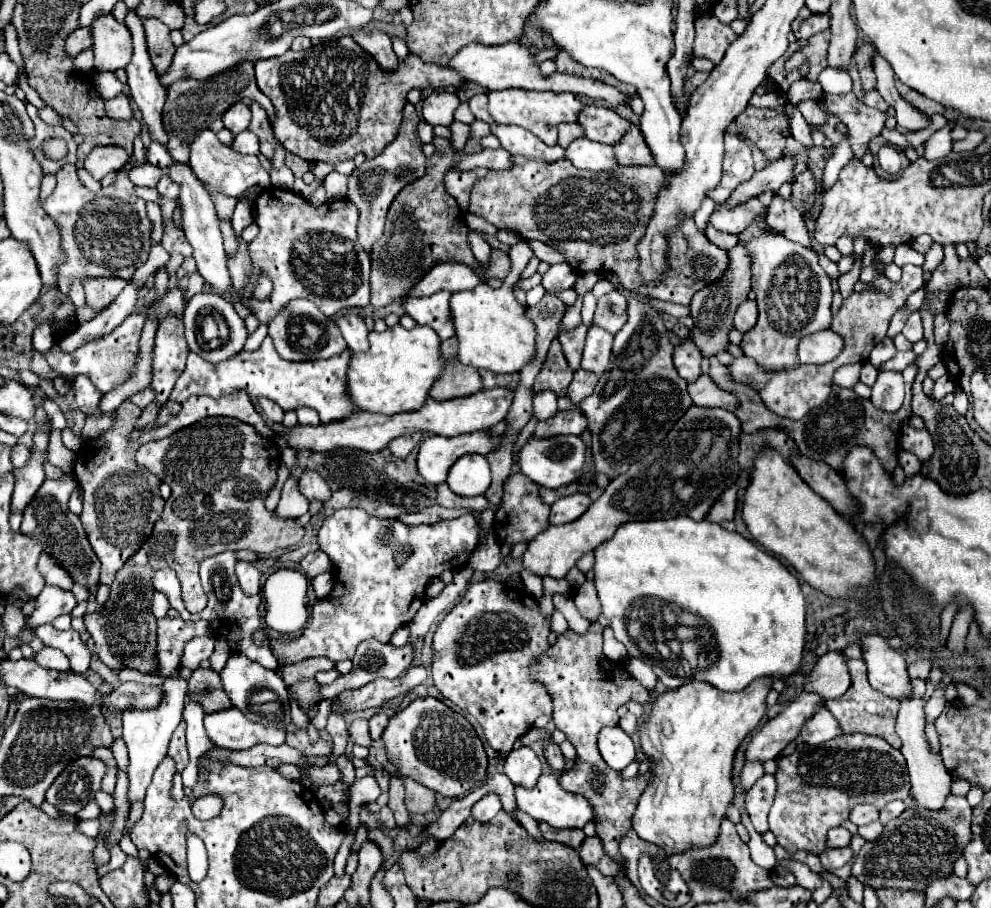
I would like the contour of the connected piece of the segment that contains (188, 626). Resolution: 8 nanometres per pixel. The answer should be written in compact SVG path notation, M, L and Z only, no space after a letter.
M160 618L158 620L158 642L156 642L156 674L170 676L180 664L180 654L186 642L194 636L210 634L208 622L186 622L182 618Z

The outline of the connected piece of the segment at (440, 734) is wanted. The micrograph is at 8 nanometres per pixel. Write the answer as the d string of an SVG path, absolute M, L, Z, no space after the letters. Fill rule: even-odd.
M416 698L390 718L382 742L388 752L388 760L398 768L406 778L416 780L418 784L442 794L446 798L462 798L472 788L478 788L486 778L486 752L476 736L470 722L448 708L436 698ZM422 720L422 754L416 750L416 732Z

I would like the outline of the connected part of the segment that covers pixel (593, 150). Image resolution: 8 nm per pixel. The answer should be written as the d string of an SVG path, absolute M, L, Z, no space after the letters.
M578 138L566 148L566 158L580 170L614 170L618 166L618 160L612 152L612 146L598 144L588 138Z

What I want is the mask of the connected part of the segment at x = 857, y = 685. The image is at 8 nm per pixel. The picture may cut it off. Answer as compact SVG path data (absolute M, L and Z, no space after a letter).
M846 660L850 674L852 674L852 686L850 690L834 700L826 702L826 708L834 714L834 718L840 722L844 734L870 734L870 736L880 736L884 738L892 748L900 750L900 738L894 732L894 724L896 724L896 714L898 714L898 702L894 698L888 698L884 694L880 694L878 690L872 690L872 686L868 684L866 678L866 664L864 660Z

